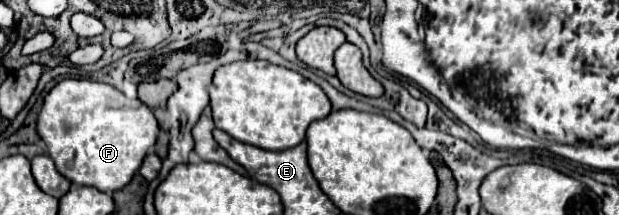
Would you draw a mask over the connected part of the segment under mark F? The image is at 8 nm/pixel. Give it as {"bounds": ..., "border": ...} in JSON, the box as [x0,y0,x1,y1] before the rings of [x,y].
{"bounds":[36,78,158,193],"border":[[[67,78],[52,87],[50,93],[44,97],[42,109],[38,111],[36,119],[36,133],[46,143],[48,157],[56,163],[60,175],[70,179],[74,185],[88,185],[104,193],[114,193],[132,179],[144,155],[156,143],[158,121],[142,101],[126,99],[112,85],[104,85],[88,78]]]}

